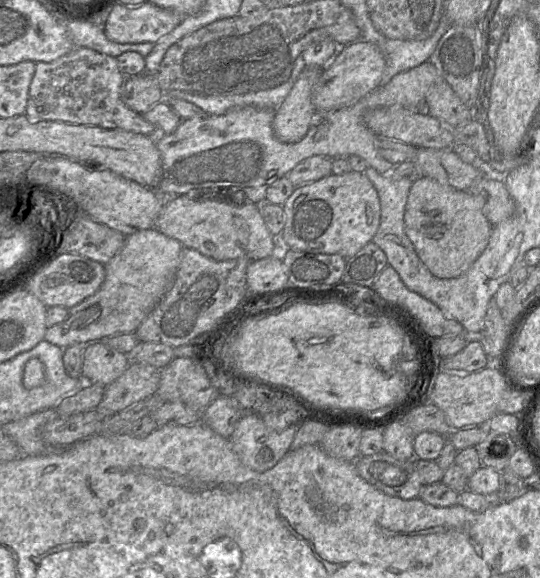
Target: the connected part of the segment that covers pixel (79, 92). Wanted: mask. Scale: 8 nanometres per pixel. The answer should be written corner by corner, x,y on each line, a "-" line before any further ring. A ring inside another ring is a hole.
74,47
66,55
45,63
38,62
31,81
25,115
32,123
62,121
70,124
98,126
105,129
121,129
155,137
164,136
140,113
127,107
121,100
121,88
126,76
118,68
114,57
95,50

